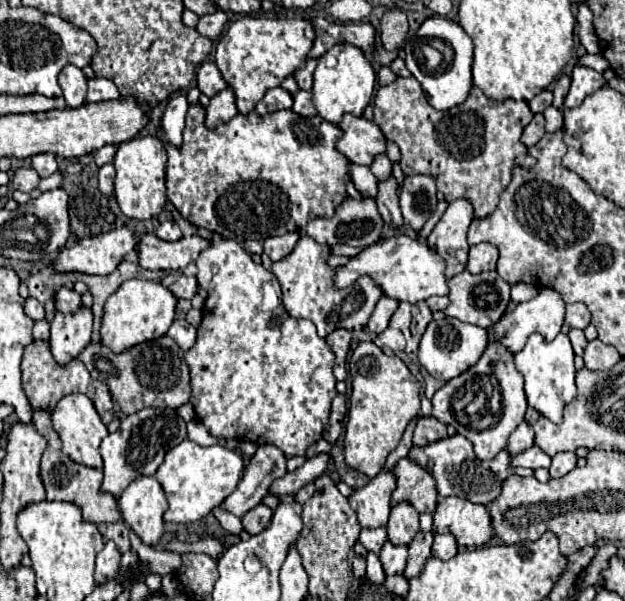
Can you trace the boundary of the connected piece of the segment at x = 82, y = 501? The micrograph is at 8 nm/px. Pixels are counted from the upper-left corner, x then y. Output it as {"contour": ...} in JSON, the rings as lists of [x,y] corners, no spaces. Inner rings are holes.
{"contour":[[[33,411],[33,423],[39,429],[41,435],[47,437],[49,445],[43,453],[43,461],[41,461],[41,479],[47,491],[47,499],[49,501],[71,501],[77,507],[81,507],[83,511],[83,519],[91,521],[91,523],[115,523],[121,521],[121,513],[119,513],[119,505],[117,499],[105,491],[101,491],[101,481],[103,481],[103,471],[101,469],[93,469],[93,467],[85,467],[79,463],[73,463],[67,455],[61,453],[61,441],[57,437],[57,433],[51,427],[51,419],[47,411]]]}

